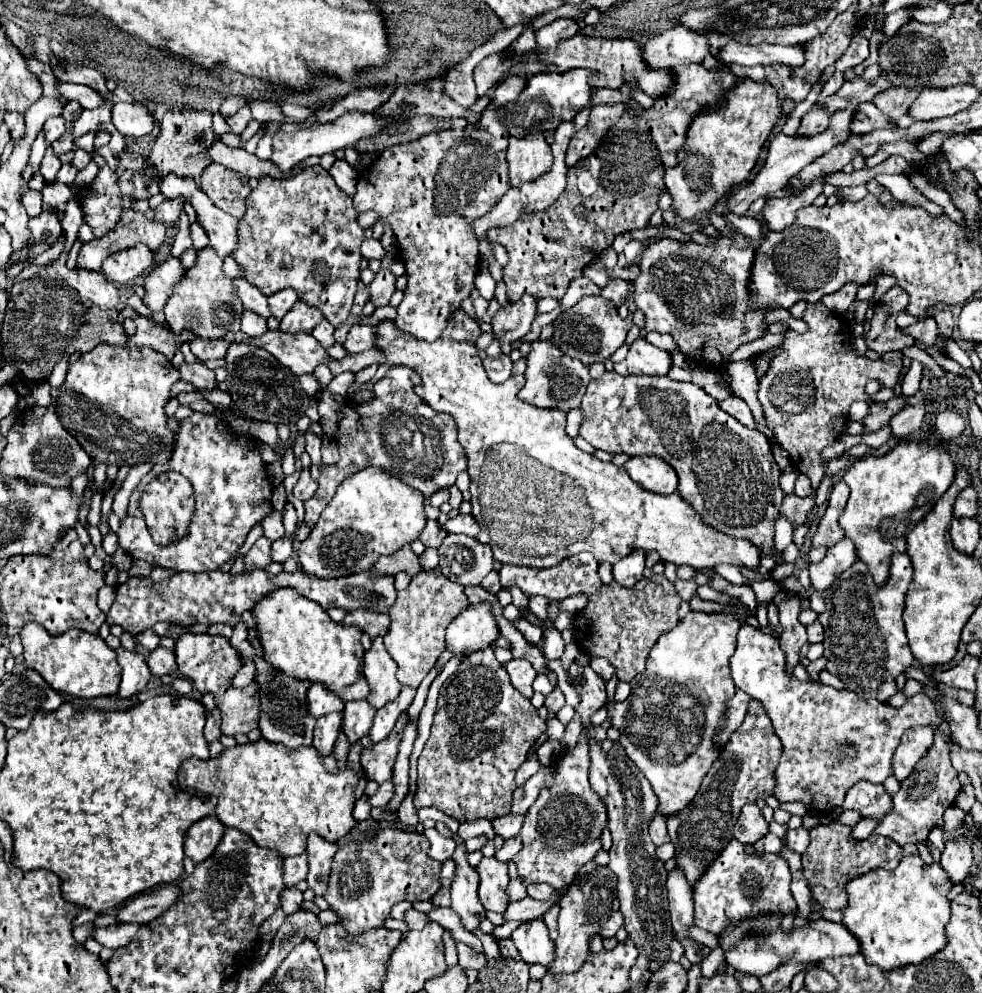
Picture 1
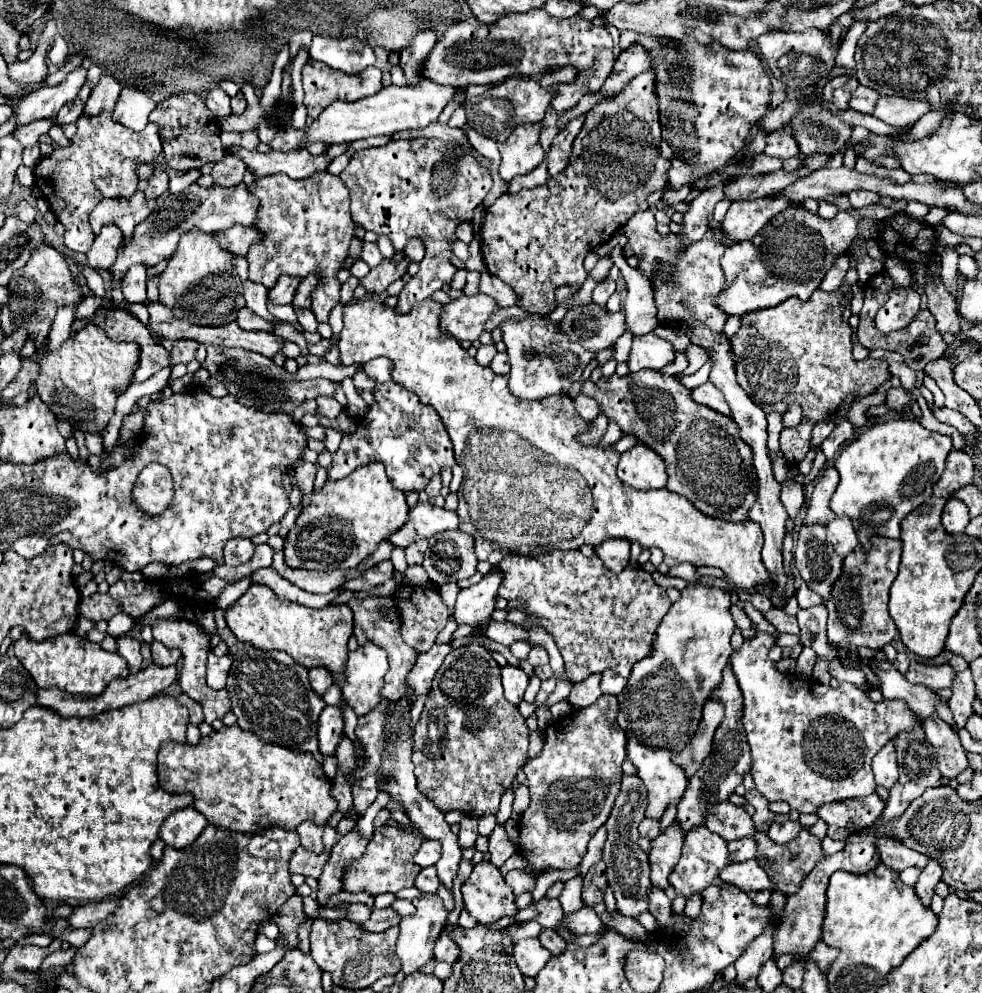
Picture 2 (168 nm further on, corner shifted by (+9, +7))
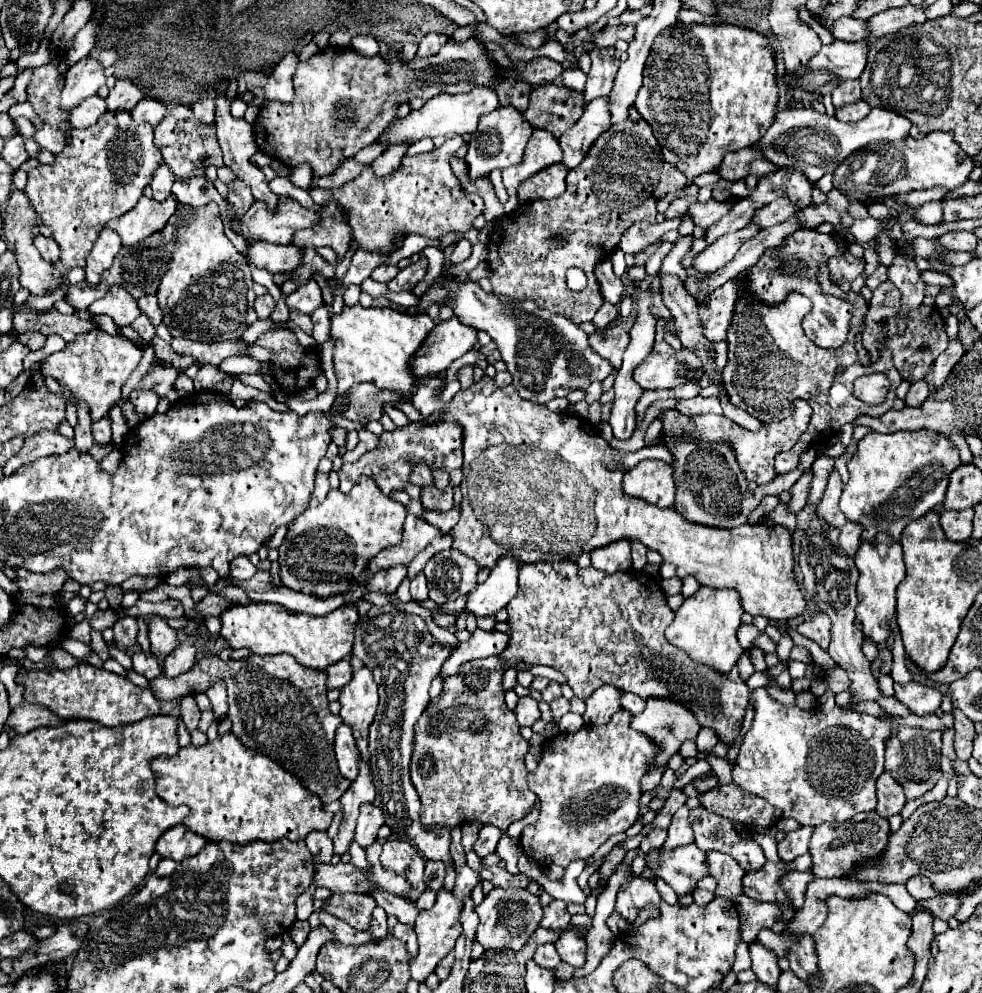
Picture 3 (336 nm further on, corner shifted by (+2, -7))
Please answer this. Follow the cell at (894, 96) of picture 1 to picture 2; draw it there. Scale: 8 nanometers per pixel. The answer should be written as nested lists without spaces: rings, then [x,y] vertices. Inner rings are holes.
[[[859,86],[859,88],[853,92],[853,100],[851,100],[849,106],[851,106],[853,110],[857,110],[857,112],[871,114],[871,112],[875,112],[877,100],[879,100],[879,92],[877,92],[877,90]]]

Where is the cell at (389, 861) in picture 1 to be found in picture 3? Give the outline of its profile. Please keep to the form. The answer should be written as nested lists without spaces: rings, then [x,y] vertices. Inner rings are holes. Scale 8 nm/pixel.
[[[398,838],[386,840],[382,846],[380,862],[384,868],[406,876],[406,880],[412,884],[412,892],[406,896],[406,900],[416,902],[418,896],[426,890],[426,884],[422,882],[424,860],[418,856],[418,850],[410,842]]]

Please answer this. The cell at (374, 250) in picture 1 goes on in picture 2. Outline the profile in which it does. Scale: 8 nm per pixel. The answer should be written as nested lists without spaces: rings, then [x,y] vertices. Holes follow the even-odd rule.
[[[365,242],[365,244],[363,244],[361,258],[363,258],[371,268],[373,268],[373,266],[377,266],[377,264],[383,260],[383,256],[381,256],[381,252],[379,252],[377,244],[373,244],[373,242]]]

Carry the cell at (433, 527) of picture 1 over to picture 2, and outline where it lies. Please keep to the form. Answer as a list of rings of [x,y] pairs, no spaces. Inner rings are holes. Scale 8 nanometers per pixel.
[[[417,540],[415,544],[411,544],[411,548],[405,548],[407,562],[409,564],[421,564],[425,550],[427,550],[427,540]]]

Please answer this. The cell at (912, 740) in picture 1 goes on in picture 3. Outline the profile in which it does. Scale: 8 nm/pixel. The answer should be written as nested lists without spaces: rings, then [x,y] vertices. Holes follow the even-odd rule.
[[[882,772],[882,776],[878,778],[876,788],[878,788],[878,806],[876,806],[876,812],[882,818],[890,818],[894,814],[900,814],[900,810],[906,804],[902,786],[890,774]]]

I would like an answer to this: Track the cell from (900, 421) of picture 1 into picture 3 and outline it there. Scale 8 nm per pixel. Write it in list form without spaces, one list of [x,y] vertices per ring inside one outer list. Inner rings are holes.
[[[922,378],[920,382],[914,382],[908,390],[908,396],[906,396],[906,406],[920,406],[930,394],[930,388],[928,388],[928,380]]]

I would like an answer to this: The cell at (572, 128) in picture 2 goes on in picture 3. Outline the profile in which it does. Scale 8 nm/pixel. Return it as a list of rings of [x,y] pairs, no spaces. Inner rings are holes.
[[[560,164],[548,166],[540,170],[540,174],[534,174],[526,182],[518,186],[518,202],[532,202],[532,200],[550,200],[564,192],[564,178],[568,170],[564,170]]]

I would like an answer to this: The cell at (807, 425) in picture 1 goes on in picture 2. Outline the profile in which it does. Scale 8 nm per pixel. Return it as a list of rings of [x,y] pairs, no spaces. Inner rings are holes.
[[[817,290],[807,302],[789,298],[775,308],[749,312],[743,316],[743,322],[749,324],[743,324],[731,338],[737,354],[737,380],[767,414],[785,414],[793,402],[803,408],[801,424],[795,428],[783,428],[779,438],[781,452],[789,466],[799,466],[803,462],[811,444],[813,426],[819,420],[831,418],[845,394],[873,394],[891,376],[885,360],[853,358],[849,324],[841,320],[841,298],[841,290],[831,294]]]

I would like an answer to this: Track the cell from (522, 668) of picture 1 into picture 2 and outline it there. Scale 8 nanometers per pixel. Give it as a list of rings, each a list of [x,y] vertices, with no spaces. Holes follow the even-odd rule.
[[[505,664],[501,668],[501,676],[503,676],[505,698],[511,704],[521,704],[523,694],[525,694],[527,684],[529,684],[529,676],[519,666],[511,666],[511,664]]]

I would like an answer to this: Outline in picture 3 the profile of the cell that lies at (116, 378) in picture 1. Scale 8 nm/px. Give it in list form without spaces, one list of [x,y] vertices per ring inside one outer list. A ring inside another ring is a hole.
[[[90,330],[86,334],[78,334],[72,342],[66,344],[64,350],[48,356],[42,362],[40,372],[44,376],[62,378],[72,394],[84,402],[88,402],[92,410],[92,420],[100,420],[108,414],[110,406],[120,400],[120,390],[128,376],[134,372],[142,358],[142,350],[124,336],[110,336],[104,330]]]

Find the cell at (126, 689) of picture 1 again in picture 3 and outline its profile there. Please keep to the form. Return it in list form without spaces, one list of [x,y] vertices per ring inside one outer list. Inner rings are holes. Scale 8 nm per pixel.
[[[136,652],[132,656],[132,664],[134,664],[134,670],[142,676],[146,676],[148,680],[154,680],[156,676],[162,674],[162,666],[160,666],[160,660],[154,656],[154,654],[146,654],[146,652]]]

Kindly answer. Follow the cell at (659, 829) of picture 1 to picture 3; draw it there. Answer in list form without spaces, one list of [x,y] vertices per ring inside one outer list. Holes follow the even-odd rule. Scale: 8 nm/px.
[[[652,828],[644,834],[644,840],[640,844],[640,850],[642,852],[648,852],[648,850],[654,850],[654,848],[660,848],[666,840],[666,830],[662,828]]]

